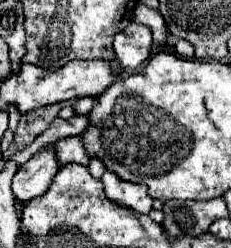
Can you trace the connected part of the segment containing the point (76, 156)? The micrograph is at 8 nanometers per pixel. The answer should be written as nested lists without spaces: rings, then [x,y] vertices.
[[[72,136],[72,138],[62,138],[60,142],[56,142],[56,156],[60,166],[76,162],[76,164],[84,164],[88,166],[88,152],[84,148],[84,142],[80,136]]]

